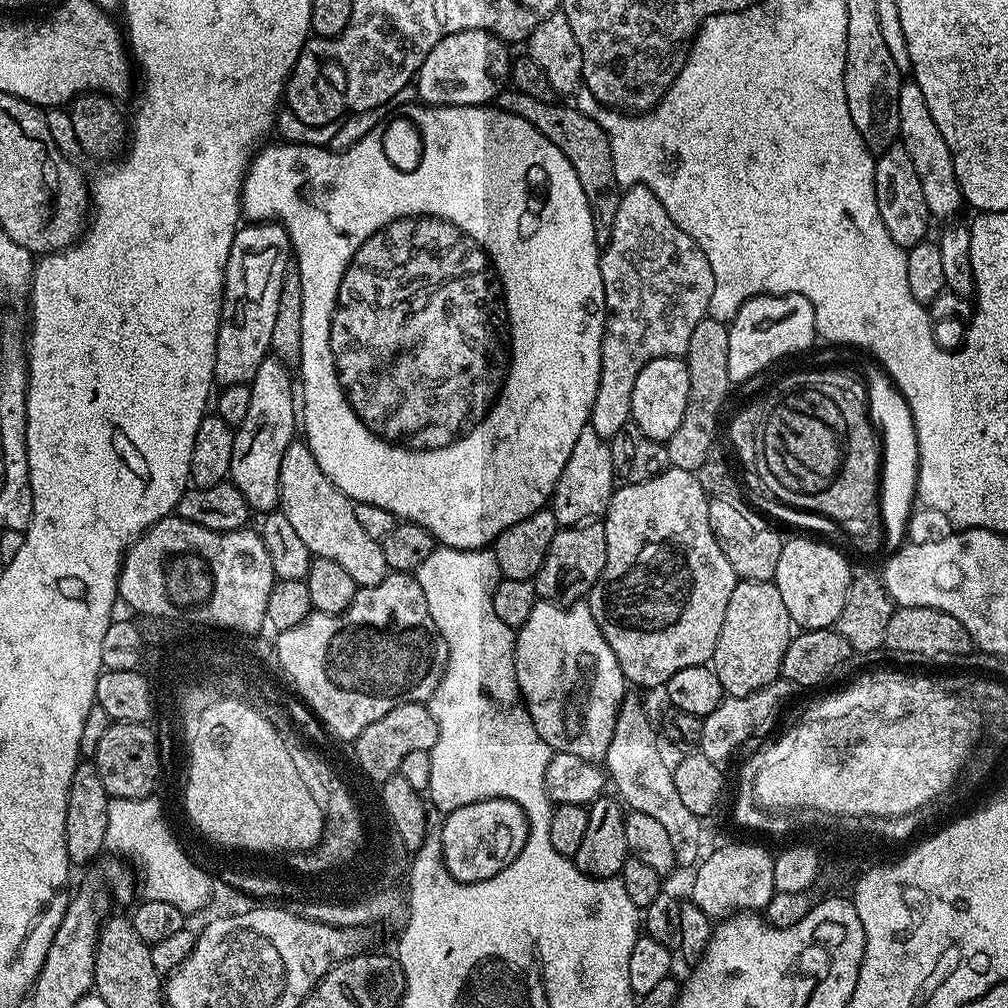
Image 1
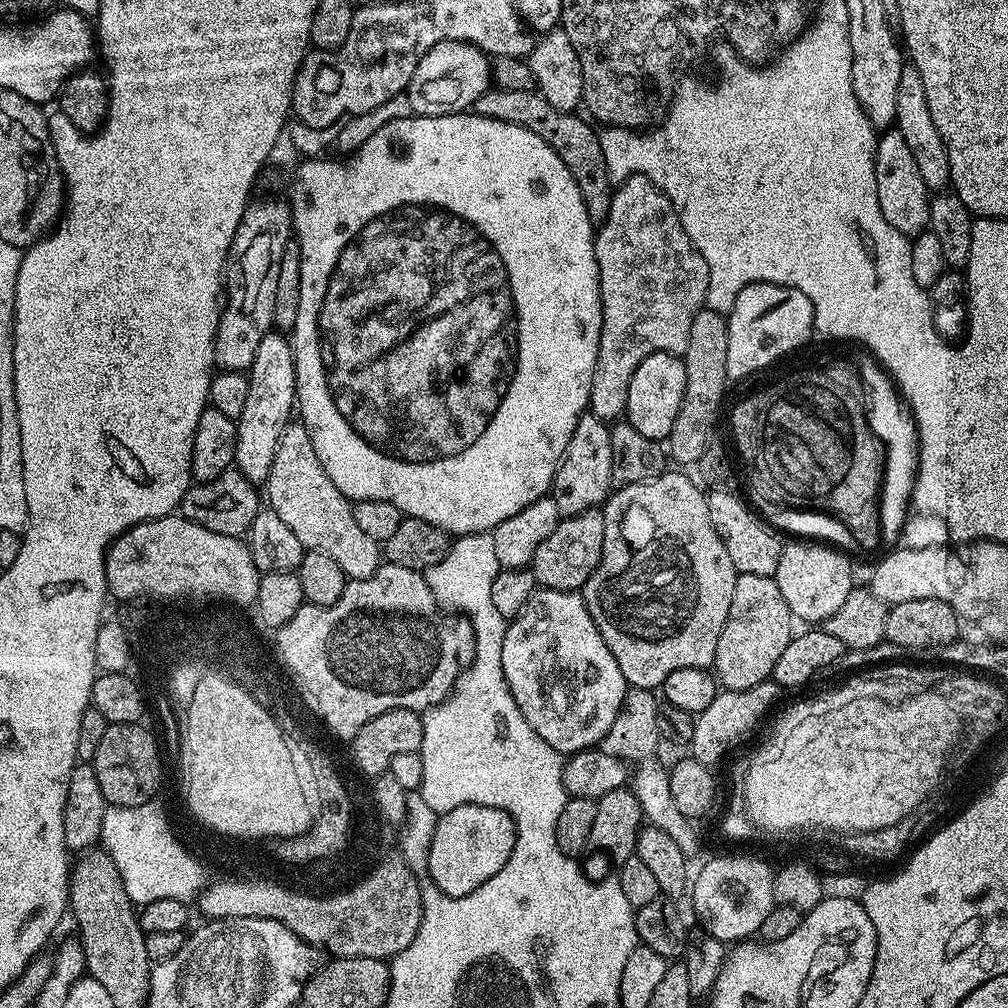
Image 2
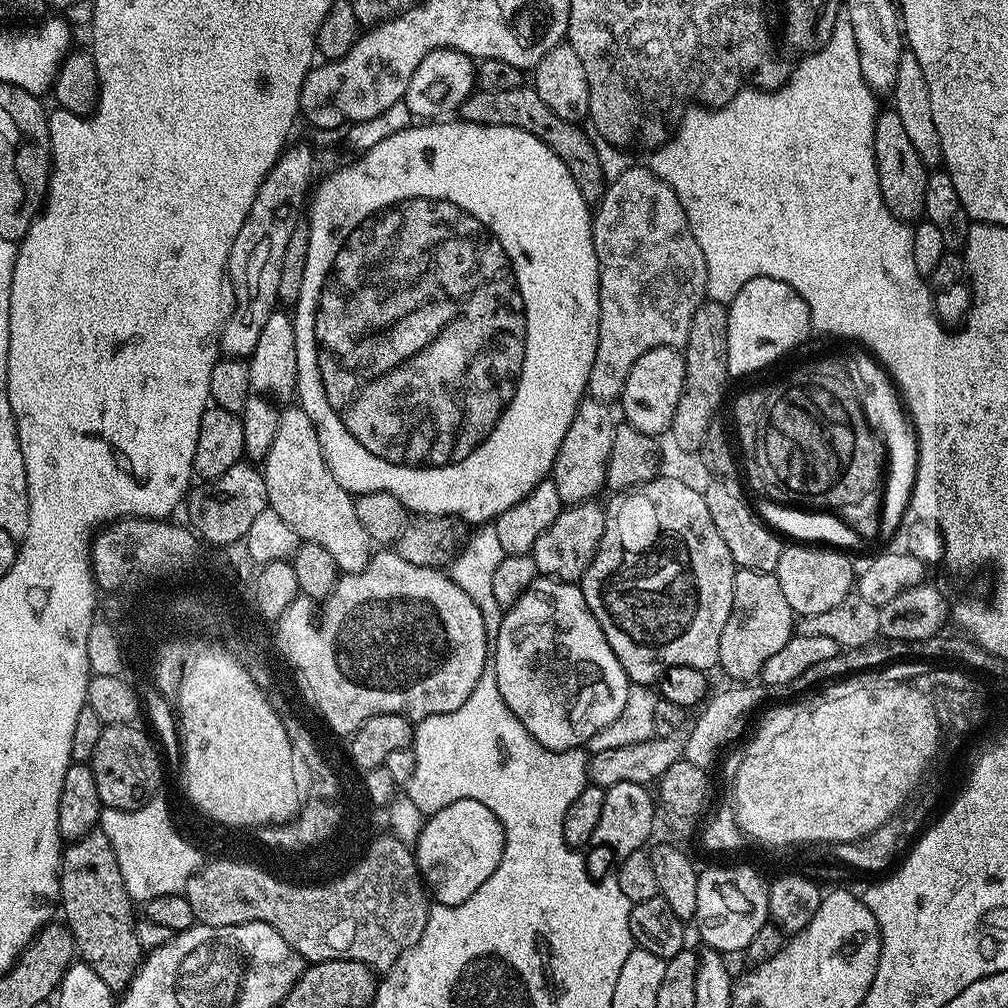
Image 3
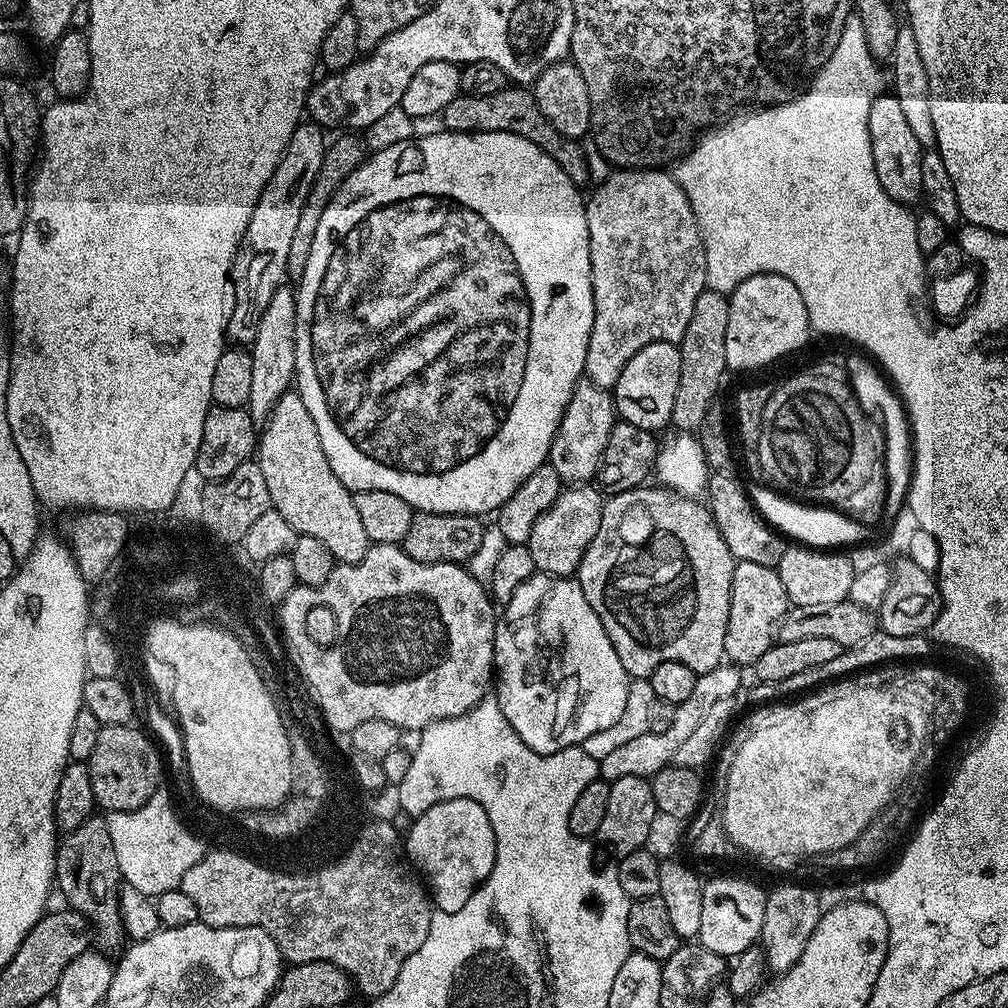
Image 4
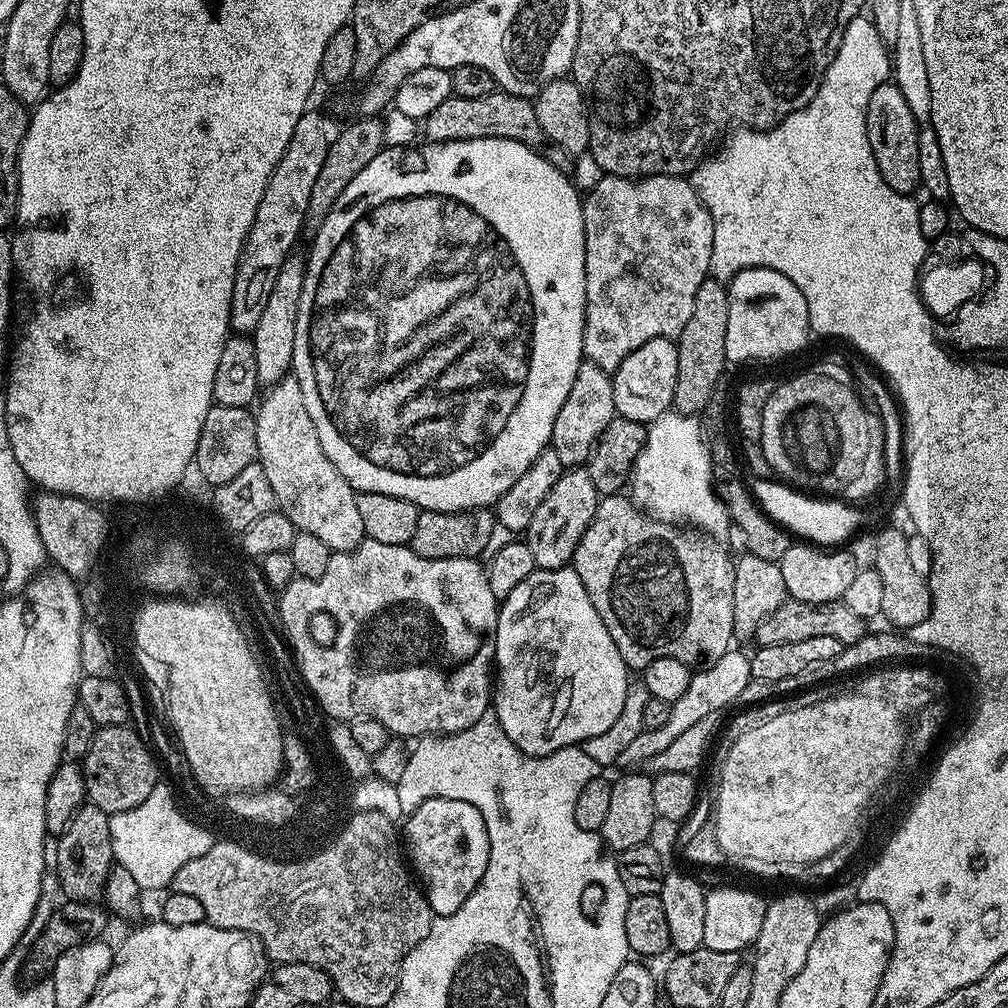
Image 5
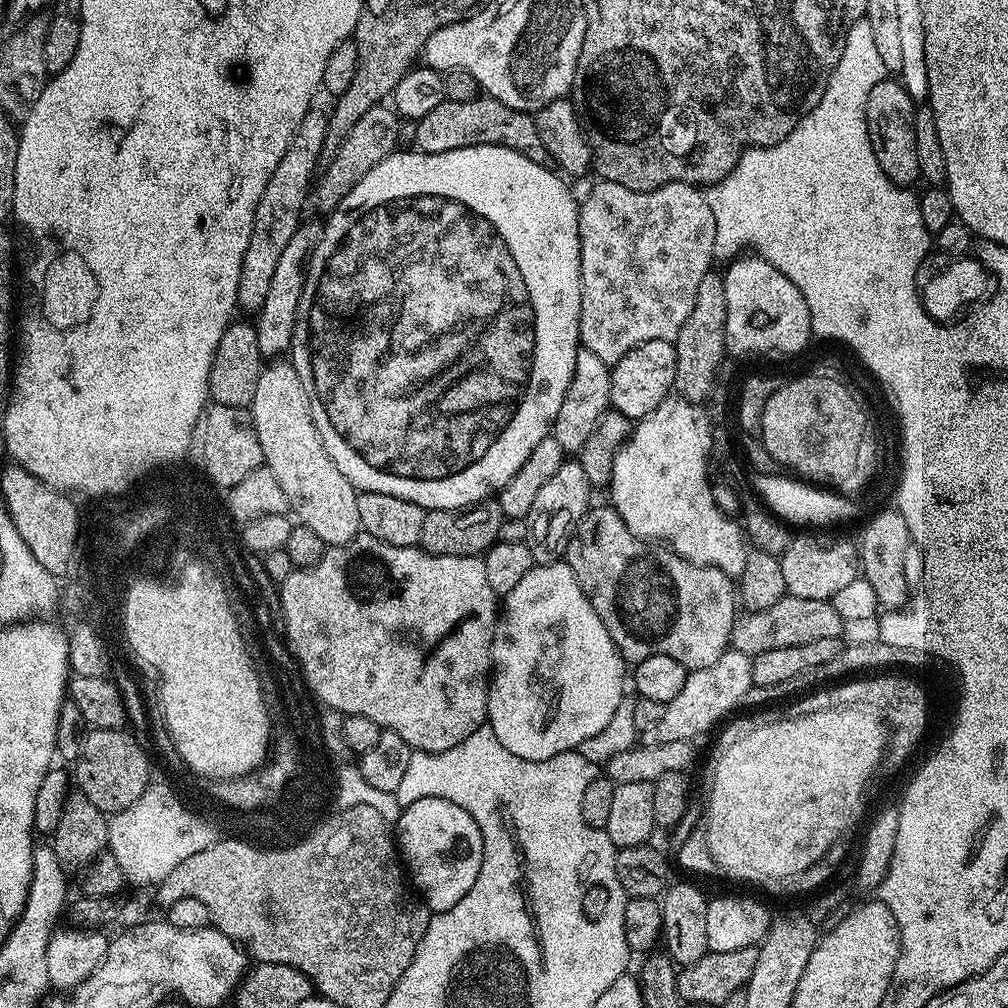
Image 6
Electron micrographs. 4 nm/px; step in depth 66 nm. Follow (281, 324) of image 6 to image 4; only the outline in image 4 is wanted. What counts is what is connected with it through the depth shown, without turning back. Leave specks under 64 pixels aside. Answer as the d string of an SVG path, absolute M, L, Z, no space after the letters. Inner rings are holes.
M281 286L274 290L274 298L270 298L262 322L258 322L258 334L254 334L250 351L254 375L246 407L253 420L264 422L274 410L278 398L293 387L296 378L296 293L291 287Z

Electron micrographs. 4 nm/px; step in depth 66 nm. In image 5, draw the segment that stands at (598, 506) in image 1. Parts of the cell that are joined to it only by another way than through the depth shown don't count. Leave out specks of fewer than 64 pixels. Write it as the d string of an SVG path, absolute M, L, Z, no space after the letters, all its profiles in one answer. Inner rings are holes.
M584 360L578 366L578 374L574 386L570 386L570 394L566 394L566 402L562 402L562 410L558 410L558 418L554 418L550 447L554 454L558 454L565 469L587 465L602 430L606 430L606 426L610 426L616 416L614 386L610 373L594 362Z

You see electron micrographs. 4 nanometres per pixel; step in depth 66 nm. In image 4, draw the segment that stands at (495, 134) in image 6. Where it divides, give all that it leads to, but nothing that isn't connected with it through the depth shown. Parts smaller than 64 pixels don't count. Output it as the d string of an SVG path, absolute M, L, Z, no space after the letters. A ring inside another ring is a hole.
M509 86L498 90L498 94L490 94L489 96L465 96L461 94L451 100L438 113L438 120L444 123L441 125L449 132L513 132L530 142L534 142L534 146L538 146L546 154L550 154L554 158L554 162L558 162L558 166L562 166L562 170L566 174L566 178L570 178L570 182L574 182L577 186L584 186L588 180L588 156L584 153L583 143L580 140L571 140L558 134L558 130L554 130L554 126L550 126L550 122L542 114L542 110L538 110L538 102L527 87Z

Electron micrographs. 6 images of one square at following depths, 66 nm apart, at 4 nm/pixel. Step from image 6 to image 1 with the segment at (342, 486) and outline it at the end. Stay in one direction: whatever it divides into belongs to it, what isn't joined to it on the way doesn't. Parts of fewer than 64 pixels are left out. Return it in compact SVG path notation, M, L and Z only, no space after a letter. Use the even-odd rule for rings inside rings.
M293 439L282 454L282 468L278 474L280 487L279 511L286 514L290 526L302 537L313 557L330 558L338 562L350 578L361 588L378 586L388 577L386 554L382 554L380 541L370 538L354 514L354 503L349 500L318 466L314 454L303 439Z

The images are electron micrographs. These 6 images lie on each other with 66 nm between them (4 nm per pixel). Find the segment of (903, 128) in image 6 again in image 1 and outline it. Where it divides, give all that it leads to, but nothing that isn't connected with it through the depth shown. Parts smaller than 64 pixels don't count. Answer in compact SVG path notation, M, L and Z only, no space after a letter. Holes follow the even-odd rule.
M899 142L891 144L885 152L879 153L875 157L875 161L876 214L882 218L882 222L886 226L885 233L890 234L895 247L901 250L913 248L915 244L920 244L929 235L928 223L930 223L926 198L922 195L922 182L918 182L918 170L914 170L914 162L910 162L910 154Z

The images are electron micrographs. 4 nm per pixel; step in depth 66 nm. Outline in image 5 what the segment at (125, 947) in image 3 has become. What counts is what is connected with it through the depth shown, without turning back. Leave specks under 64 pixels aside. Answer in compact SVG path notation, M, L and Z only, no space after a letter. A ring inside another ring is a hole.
M85 802L76 811L66 830L55 841L54 875L60 881L60 892L66 894L68 900L96 902L104 895L106 878L114 866L109 817L109 813L98 810L98 806Z

